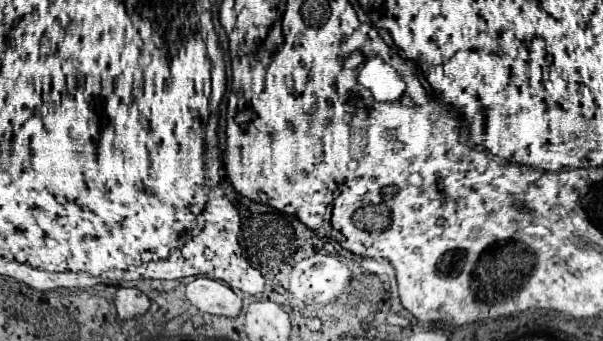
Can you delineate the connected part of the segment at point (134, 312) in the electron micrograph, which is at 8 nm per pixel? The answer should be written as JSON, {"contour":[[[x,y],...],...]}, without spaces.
{"contour":[[[120,288],[116,292],[116,298],[114,298],[114,304],[116,304],[116,310],[118,310],[118,316],[122,320],[130,320],[134,316],[140,316],[140,314],[146,314],[146,310],[150,308],[150,300],[144,292],[140,292],[138,288]]]}

